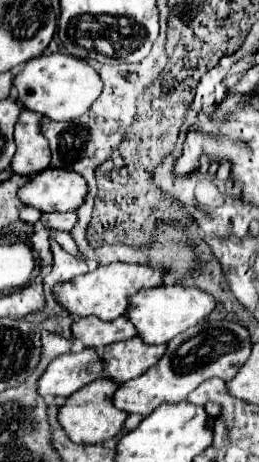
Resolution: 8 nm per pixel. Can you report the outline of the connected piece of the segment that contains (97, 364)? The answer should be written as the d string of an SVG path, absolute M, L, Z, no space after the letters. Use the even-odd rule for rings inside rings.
M85 347L53 359L39 379L37 393L41 397L69 397L77 389L99 379L103 373L105 363L97 349Z

